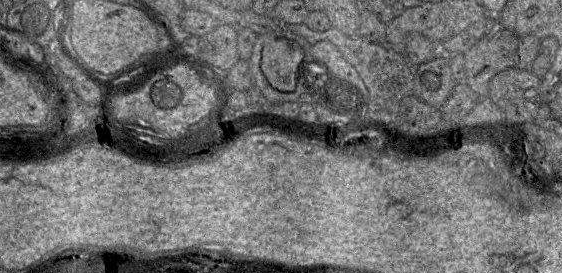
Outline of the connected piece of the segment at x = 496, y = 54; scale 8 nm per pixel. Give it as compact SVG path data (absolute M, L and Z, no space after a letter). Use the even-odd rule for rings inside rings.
M498 27L490 36L484 37L464 53L465 82L479 98L488 97L490 80L499 72L516 66L518 36L506 28Z

